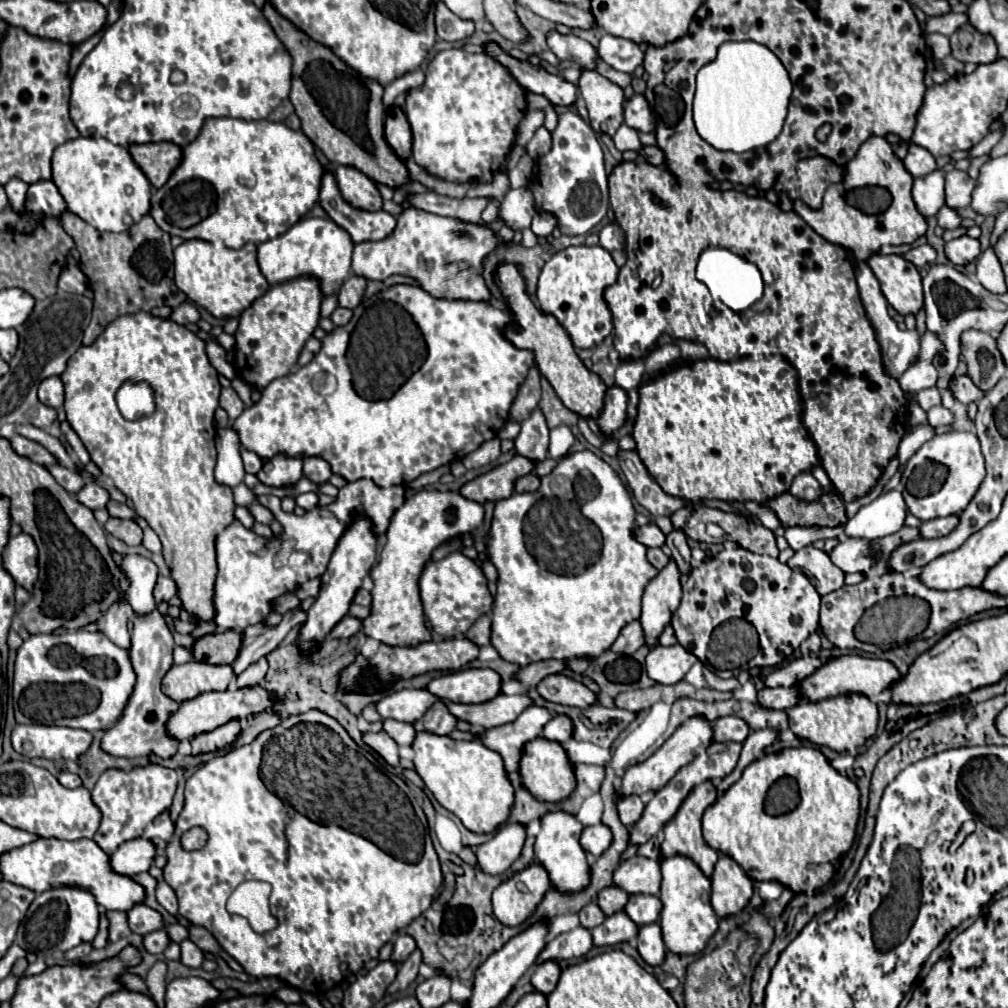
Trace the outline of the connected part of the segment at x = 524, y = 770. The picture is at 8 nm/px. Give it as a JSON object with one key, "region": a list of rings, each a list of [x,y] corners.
{"region":[[[536,738],[524,746],[522,760],[520,760],[520,776],[522,776],[524,788],[536,800],[542,800],[542,802],[562,802],[576,788],[574,768],[572,768],[572,762],[570,762],[566,750],[558,742],[552,742],[546,738]]]}

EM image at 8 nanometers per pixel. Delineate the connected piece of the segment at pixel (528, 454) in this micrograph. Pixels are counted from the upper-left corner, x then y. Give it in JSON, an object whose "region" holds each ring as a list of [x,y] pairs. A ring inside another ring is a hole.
{"region":[[[536,410],[528,420],[522,422],[522,430],[514,440],[516,452],[528,460],[542,462],[548,456],[548,426],[540,410]]]}

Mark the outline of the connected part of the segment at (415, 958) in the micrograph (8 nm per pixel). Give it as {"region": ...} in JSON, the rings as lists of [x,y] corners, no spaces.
{"region":[[[414,950],[408,958],[408,962],[402,962],[400,968],[398,968],[398,976],[396,980],[388,986],[388,994],[394,994],[394,992],[400,992],[400,990],[406,990],[418,976],[418,966],[422,964],[422,956],[420,956],[420,950]]]}

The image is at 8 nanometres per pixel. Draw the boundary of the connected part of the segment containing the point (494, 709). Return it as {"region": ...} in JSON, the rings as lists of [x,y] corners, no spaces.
{"region":[[[498,694],[494,700],[484,704],[454,704],[454,702],[444,704],[456,720],[464,720],[480,728],[496,728],[514,722],[524,708],[532,706],[532,700],[528,696]]]}

